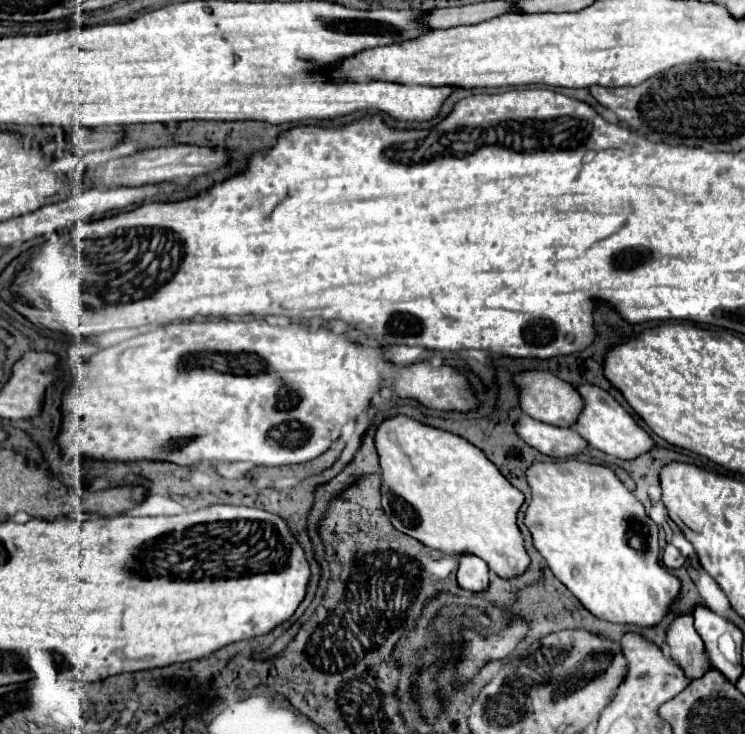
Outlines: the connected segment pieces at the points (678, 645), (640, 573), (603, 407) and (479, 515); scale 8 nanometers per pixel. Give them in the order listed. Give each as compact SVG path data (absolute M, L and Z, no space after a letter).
M679 614L677 618L673 618L665 632L665 642L671 648L673 660L679 662L681 668L685 668L687 676L699 678L709 670L703 640L693 626L691 614Z
M571 458L531 464L527 484L531 488L531 502L525 512L525 526L531 532L533 546L579 602L597 618L609 622L627 622L643 628L661 622L665 610L679 594L681 582L659 564L657 524L647 516L645 506L625 488L617 474L609 466Z
M579 384L577 392L579 392L581 400L583 400L583 408L581 408L581 414L579 414L573 428L593 448L597 448L597 450L601 450L605 454L611 454L611 456L615 456L619 460L633 460L633 458L649 452L655 446L651 436L641 426L637 426L633 416L629 416L625 412L625 408L609 392L605 392L599 386L591 386L591 384Z
M405 414L377 426L375 448L381 466L381 506L397 530L445 554L459 556L467 550L481 556L501 578L525 572L529 556L517 528L517 512L525 498L479 448Z

